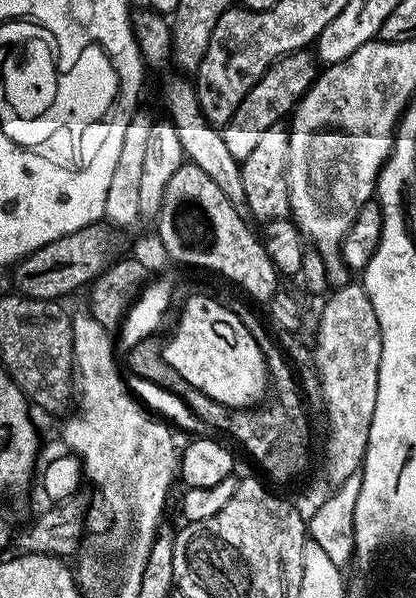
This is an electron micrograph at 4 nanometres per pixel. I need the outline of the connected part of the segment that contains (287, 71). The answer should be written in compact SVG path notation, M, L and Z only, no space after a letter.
M308 49L297 50L269 65L267 72L259 76L255 88L251 88L251 92L243 96L243 104L235 108L235 116L231 116L231 120L227 120L227 124L220 127L223 141L227 143L231 156L235 156L237 162L247 160L247 155L255 149L258 140L271 127L284 123L292 115L302 96L317 79L318 73L318 59Z

